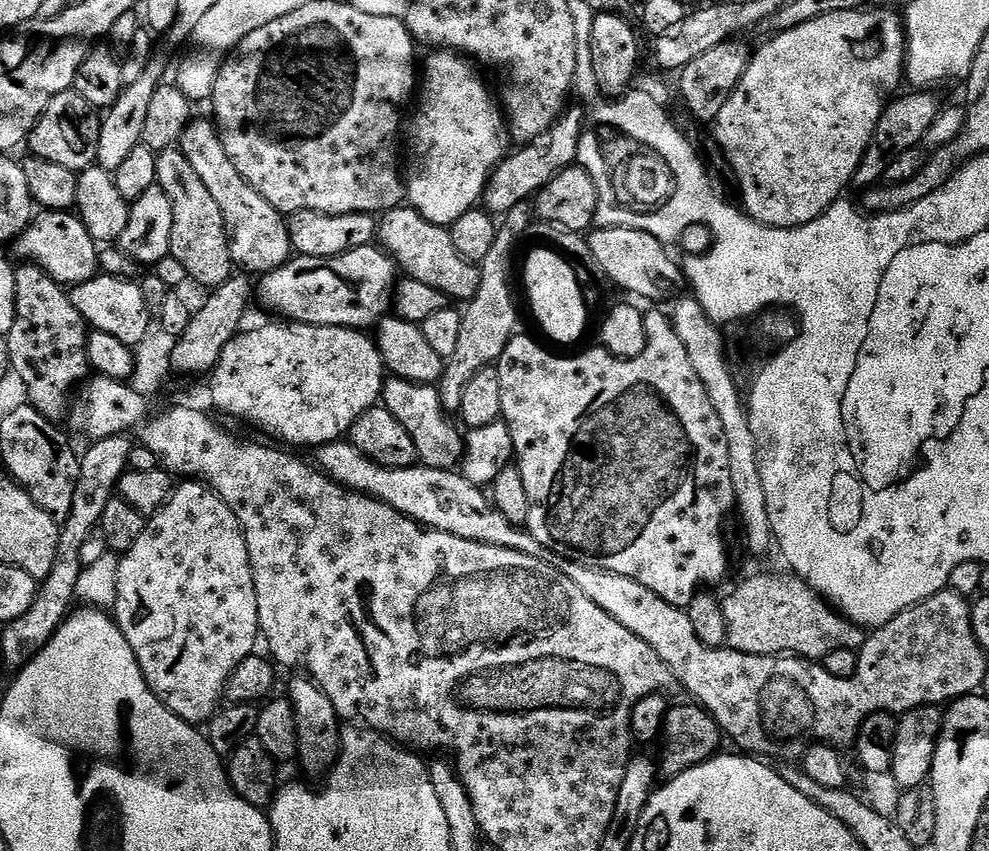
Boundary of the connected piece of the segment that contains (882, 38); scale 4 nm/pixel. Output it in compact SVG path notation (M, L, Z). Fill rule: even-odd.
M855 8L826 14L822 18L814 18L814 22L802 22L802 26L794 26L794 30L775 33L760 49L755 49L734 94L730 94L726 106L722 106L714 121L716 140L724 147L724 152L732 163L732 172L736 175L736 184L740 187L739 203L743 211L768 228L800 228L803 224L814 222L831 204L837 203L843 197L840 195L843 194L844 187L852 184L866 150L872 145L872 135L876 133L884 108L897 95L896 87L899 86L900 80L902 84L905 79L905 55L906 24L901 13L890 8Z

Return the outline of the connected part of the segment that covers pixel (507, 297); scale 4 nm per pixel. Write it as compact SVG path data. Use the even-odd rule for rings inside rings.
M525 202L514 206L514 210L503 213L496 229L494 246L486 253L486 258L479 261L480 285L478 294L467 301L462 312L462 334L454 354L450 354L444 366L444 373L439 378L440 401L445 412L459 413L462 398L466 395L466 386L470 378L483 368L493 367L506 350L506 346L517 335L516 328L516 300L512 297L512 251L520 240L520 235L531 226L534 221L534 208Z

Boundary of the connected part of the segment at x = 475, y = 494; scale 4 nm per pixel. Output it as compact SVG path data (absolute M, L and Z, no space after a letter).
M337 442L325 444L315 453L315 463L321 472L325 472L330 479L342 488L348 488L351 492L362 492L365 496L373 496L376 500L386 502L394 510L398 510L404 516L409 516L417 524L437 532L449 532L458 538L466 538L483 544L493 544L509 548L522 554L530 554L539 560L545 559L546 549L540 545L532 536L532 533L523 527L506 522L497 508L492 507L491 499L484 496L477 485L469 482L459 471L446 468L425 468L413 466L411 468L384 468L376 464L370 458L363 456L360 451L350 442Z

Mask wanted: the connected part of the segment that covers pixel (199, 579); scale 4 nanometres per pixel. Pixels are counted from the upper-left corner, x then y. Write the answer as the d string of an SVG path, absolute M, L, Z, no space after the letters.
M188 478L177 483L172 489L171 496L164 503L164 507L145 523L142 534L138 534L138 542L134 542L134 546L130 546L130 550L120 556L114 619L116 625L122 630L126 642L130 642L130 650L134 650L134 658L138 658L138 666L142 670L146 682L152 687L152 693L174 715L182 718L188 724L207 725L221 707L224 688L228 685L230 674L234 674L234 670L238 670L238 666L247 656L251 656L257 651L256 643L259 645L262 640L260 619L258 618L258 594L254 590L254 574L250 566L250 554L246 546L244 531L240 529L238 518L230 510L230 506L226 506L226 502L222 502L222 498L207 484L195 478Z

